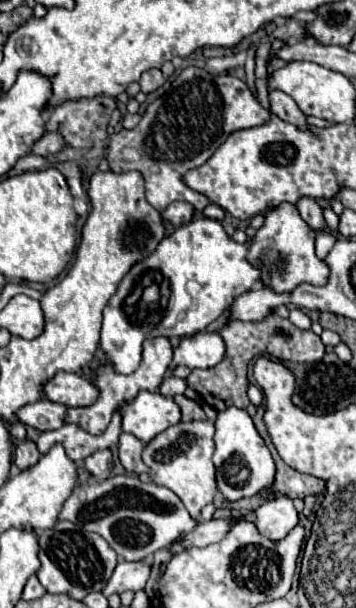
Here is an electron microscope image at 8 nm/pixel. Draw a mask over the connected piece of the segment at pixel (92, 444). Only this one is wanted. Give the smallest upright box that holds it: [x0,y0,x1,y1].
[37,409,121,463]

